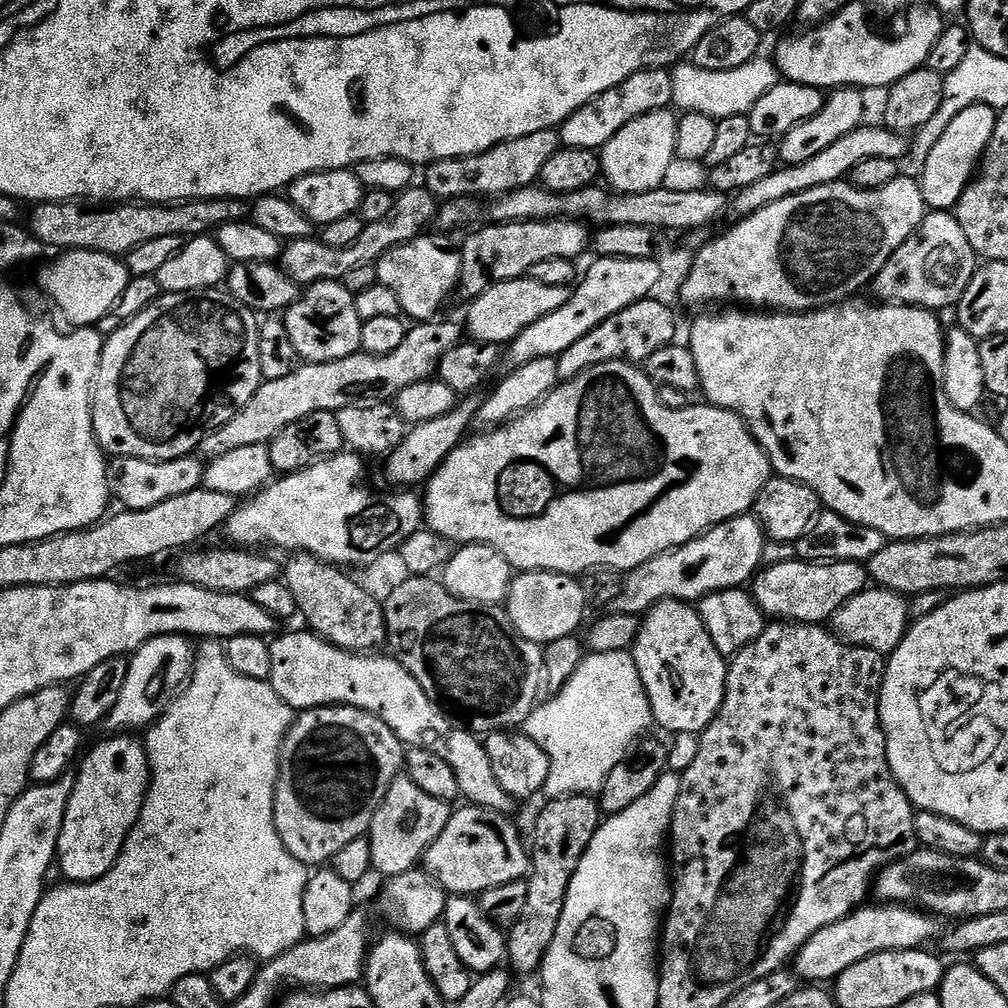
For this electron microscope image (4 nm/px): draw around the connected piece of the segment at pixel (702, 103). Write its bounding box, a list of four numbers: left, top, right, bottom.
[671,54,782,121]

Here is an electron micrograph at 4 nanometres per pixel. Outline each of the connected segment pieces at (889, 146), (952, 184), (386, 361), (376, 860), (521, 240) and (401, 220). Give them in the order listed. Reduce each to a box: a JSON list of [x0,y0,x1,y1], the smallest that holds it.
[[730,126,910,218],[919,105,997,210],[198,318,462,462],[366,774,453,878],[458,220,590,302],[278,186,438,286]]

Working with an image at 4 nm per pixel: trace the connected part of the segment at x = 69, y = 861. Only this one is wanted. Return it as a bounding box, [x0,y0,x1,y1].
[56,734,150,884]

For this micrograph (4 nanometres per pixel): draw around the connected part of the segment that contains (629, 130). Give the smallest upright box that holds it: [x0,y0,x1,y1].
[599,110,677,193]

